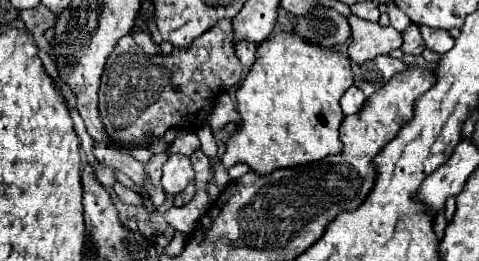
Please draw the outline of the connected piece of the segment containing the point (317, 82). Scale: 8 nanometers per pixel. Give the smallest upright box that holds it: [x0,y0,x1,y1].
[222,32,352,174]

